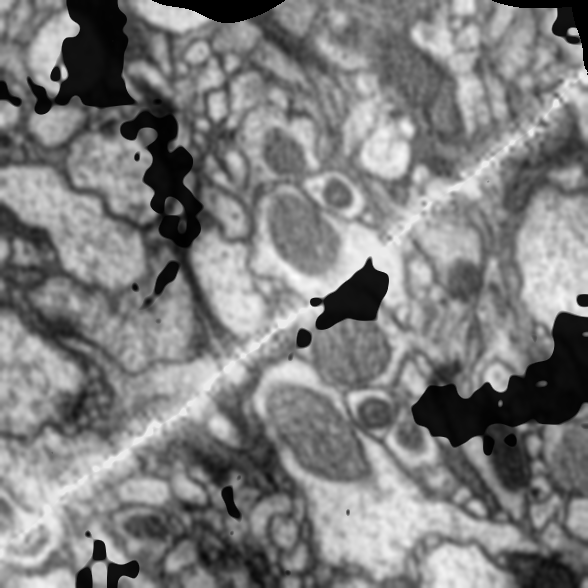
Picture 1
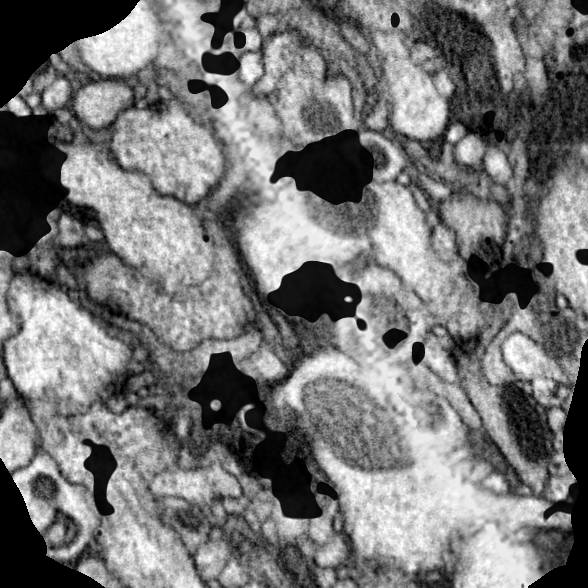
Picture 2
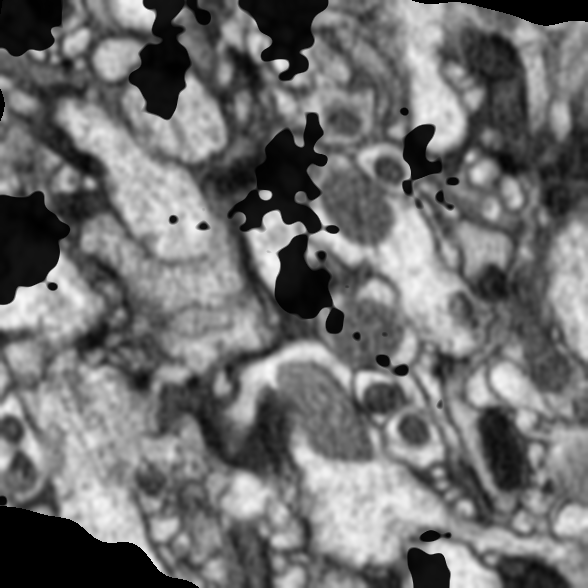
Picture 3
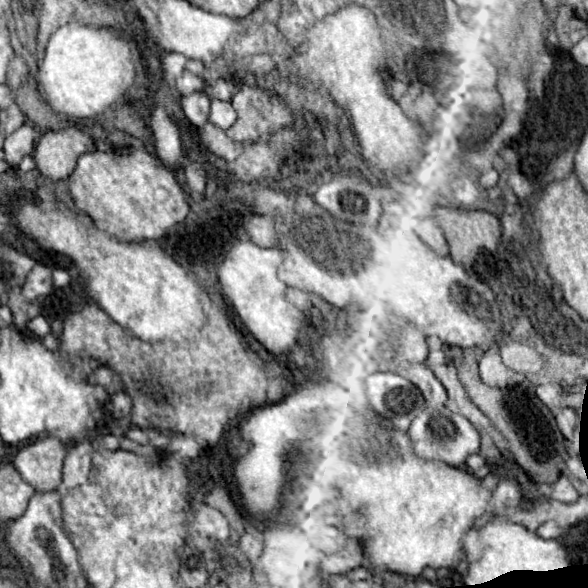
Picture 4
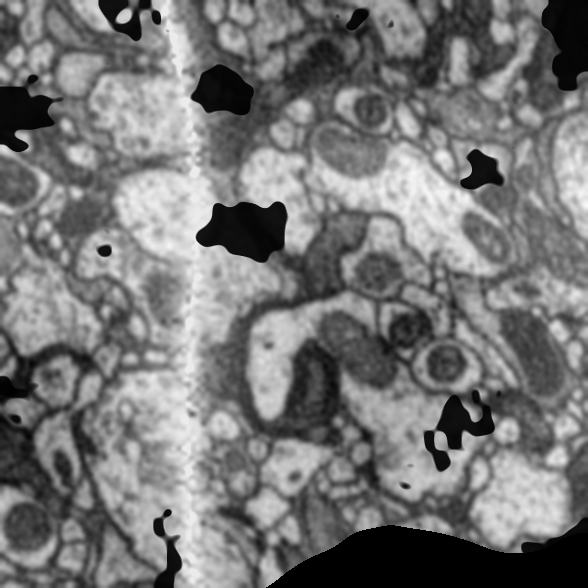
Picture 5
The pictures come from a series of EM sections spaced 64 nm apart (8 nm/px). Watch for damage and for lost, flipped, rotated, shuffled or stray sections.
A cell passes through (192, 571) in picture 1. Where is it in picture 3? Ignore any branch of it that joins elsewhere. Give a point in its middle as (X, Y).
(182, 545)

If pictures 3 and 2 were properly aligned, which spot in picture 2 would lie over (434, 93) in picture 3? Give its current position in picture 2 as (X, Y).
(408, 78)

